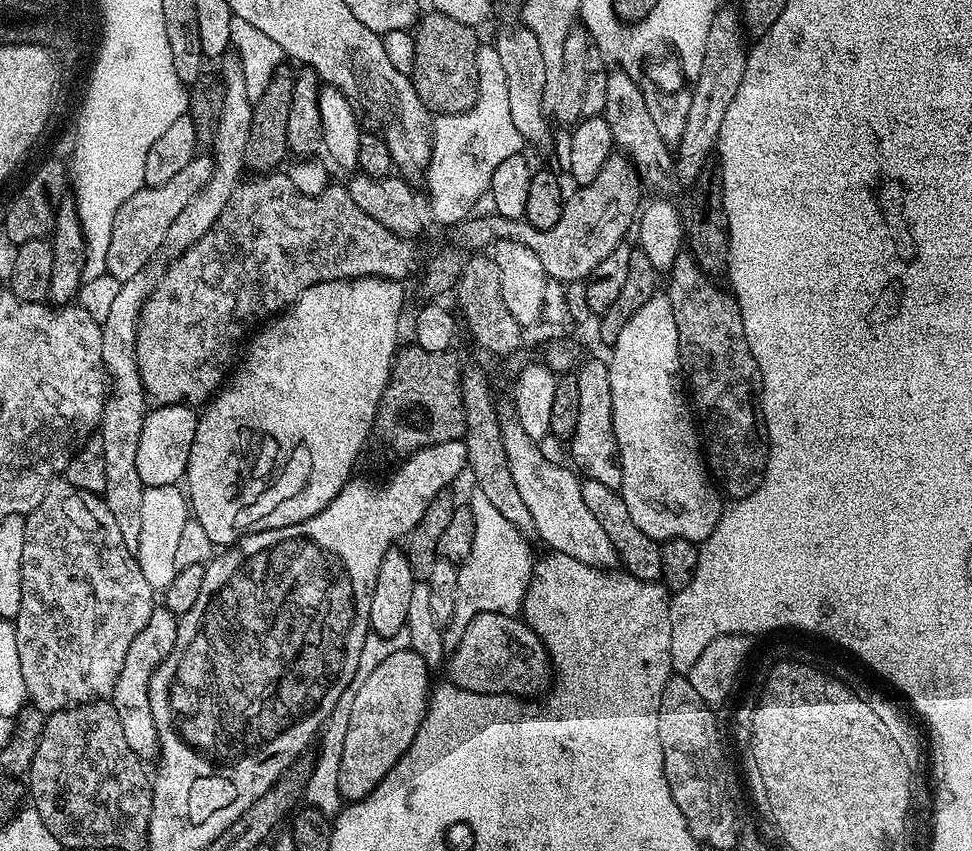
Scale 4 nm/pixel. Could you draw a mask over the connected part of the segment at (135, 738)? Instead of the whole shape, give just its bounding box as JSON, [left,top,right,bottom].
[110,607,179,762]

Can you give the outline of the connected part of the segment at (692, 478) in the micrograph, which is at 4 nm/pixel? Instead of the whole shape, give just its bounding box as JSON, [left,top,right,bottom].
[607,294,722,542]

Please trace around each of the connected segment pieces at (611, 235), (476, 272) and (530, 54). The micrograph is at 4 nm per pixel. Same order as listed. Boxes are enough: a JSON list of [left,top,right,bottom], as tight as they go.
[[458,154,642,282],[455,254,522,356],[494,22,550,145]]

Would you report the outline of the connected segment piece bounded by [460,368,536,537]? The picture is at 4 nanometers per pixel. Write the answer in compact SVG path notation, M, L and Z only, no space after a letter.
M472 368L460 378L460 389L466 414L466 430L462 437L468 455L467 471L472 472L475 487L486 494L502 518L506 518L512 526L524 536L531 537L536 531L534 518L530 518L530 509L518 495L518 486L514 486L514 474L510 474L510 461L506 458L506 446L502 442L501 413L496 412L496 400L488 389L488 378L480 368Z

